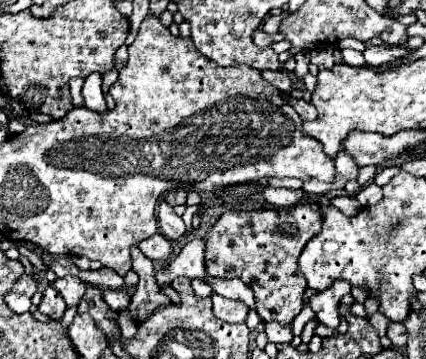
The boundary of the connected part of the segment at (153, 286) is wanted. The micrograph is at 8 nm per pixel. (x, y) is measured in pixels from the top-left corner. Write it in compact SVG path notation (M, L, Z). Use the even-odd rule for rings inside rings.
M137 245L131 247L131 259L133 259L133 271L139 275L139 283L137 283L137 291L131 297L131 305L129 305L129 313L133 317L135 323L143 323L145 317L151 317L157 309L171 305L173 303L180 304L181 297L175 289L165 287L163 293L155 281L155 267L153 261L147 259ZM171 297L171 299L169 299Z

